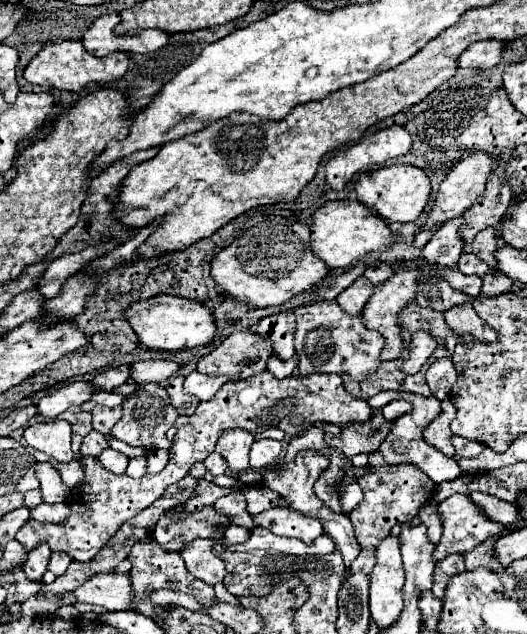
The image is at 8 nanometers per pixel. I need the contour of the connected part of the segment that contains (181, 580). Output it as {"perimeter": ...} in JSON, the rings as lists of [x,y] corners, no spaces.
{"perimeter":[[[147,538],[143,542],[137,542],[131,550],[131,554],[127,556],[127,560],[133,564],[131,572],[129,572],[129,578],[131,578],[131,608],[129,610],[135,610],[139,614],[147,614],[149,618],[159,618],[159,614],[167,614],[167,610],[173,610],[175,606],[167,604],[167,606],[159,606],[159,604],[153,604],[151,602],[151,594],[159,588],[165,588],[165,590],[181,590],[185,594],[191,594],[197,598],[197,602],[203,602],[203,606],[211,606],[211,602],[215,602],[215,592],[209,584],[205,582],[199,582],[197,578],[193,578],[181,556],[179,554],[169,554],[165,550],[159,550],[159,544],[153,540],[153,538]]]}

